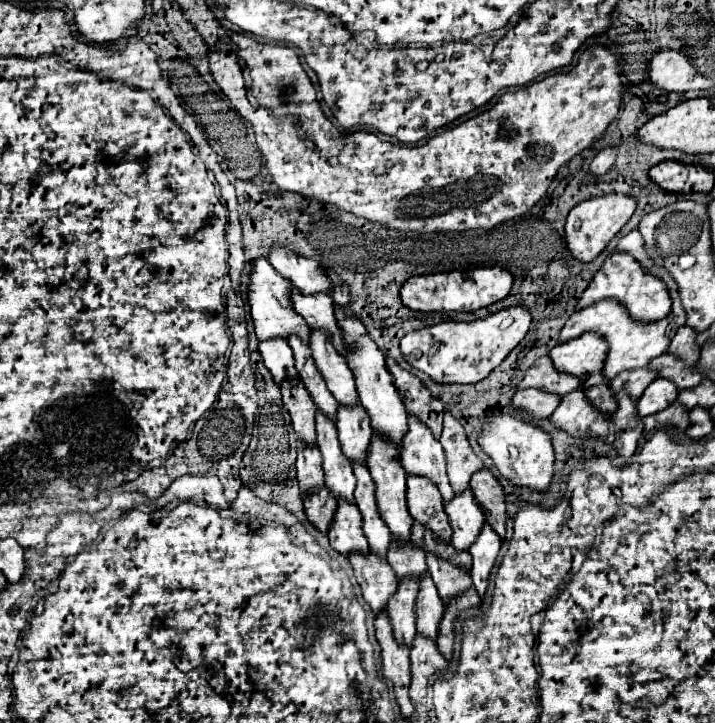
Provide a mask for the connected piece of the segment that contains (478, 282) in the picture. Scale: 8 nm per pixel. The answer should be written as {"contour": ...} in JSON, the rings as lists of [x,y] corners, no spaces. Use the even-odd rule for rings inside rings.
{"contour":[[[480,267],[468,273],[452,271],[442,275],[424,275],[412,277],[402,285],[400,297],[406,307],[420,313],[434,313],[434,311],[476,311],[482,307],[490,307],[502,301],[512,287],[512,275],[500,267]]]}

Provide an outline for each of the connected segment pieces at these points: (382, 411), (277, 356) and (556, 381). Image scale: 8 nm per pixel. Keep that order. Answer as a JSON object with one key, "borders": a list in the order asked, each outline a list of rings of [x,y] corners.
{"borders":[[[[338,287],[338,291],[334,291],[334,303],[338,303],[338,309],[342,309],[344,319],[342,319],[342,329],[346,331],[346,339],[350,339],[350,343],[362,343],[362,347],[358,347],[358,351],[354,351],[354,355],[350,355],[348,365],[356,377],[356,387],[358,387],[358,395],[360,395],[360,403],[362,407],[368,411],[370,421],[372,421],[372,429],[388,439],[390,443],[394,443],[398,449],[402,449],[402,439],[406,435],[406,427],[408,427],[408,415],[404,409],[404,403],[390,379],[390,373],[386,371],[386,363],[384,363],[384,355],[382,351],[378,351],[376,343],[366,335],[366,327],[362,327],[362,323],[358,323],[356,315],[352,315],[348,303],[350,303],[350,295],[346,291],[346,287]]],[[[284,339],[262,341],[258,345],[258,351],[262,353],[264,365],[272,373],[276,385],[282,385],[286,381],[290,383],[298,381],[298,373],[294,371],[294,357],[292,357],[290,345]]],[[[540,357],[524,375],[524,379],[518,383],[518,391],[522,389],[542,389],[548,393],[554,393],[558,397],[566,397],[568,393],[576,391],[580,387],[580,379],[574,379],[572,375],[560,373],[554,369],[554,365],[550,363],[550,357]]]]}

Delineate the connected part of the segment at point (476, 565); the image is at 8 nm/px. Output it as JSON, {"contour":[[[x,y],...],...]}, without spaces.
{"contour":[[[484,525],[482,535],[478,535],[478,543],[474,543],[474,547],[470,547],[470,555],[474,559],[470,577],[472,577],[474,587],[480,597],[484,597],[484,593],[486,593],[488,577],[490,577],[490,571],[498,557],[498,551],[500,551],[500,537],[492,531],[490,525]]]}

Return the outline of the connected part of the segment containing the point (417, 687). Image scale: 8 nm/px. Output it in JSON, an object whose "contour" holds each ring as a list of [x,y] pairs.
{"contour":[[[416,635],[412,651],[410,651],[410,661],[412,661],[412,685],[410,685],[410,699],[412,703],[418,703],[418,699],[426,697],[430,679],[440,673],[448,671],[448,661],[442,657],[438,651],[436,643],[430,639],[422,639]]]}

